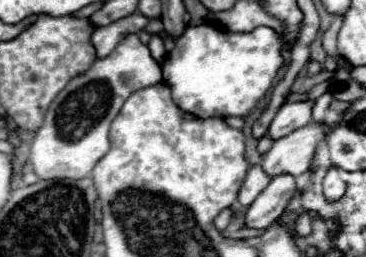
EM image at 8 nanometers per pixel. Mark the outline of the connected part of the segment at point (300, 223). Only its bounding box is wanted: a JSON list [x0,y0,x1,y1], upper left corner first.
[294,212,312,237]

